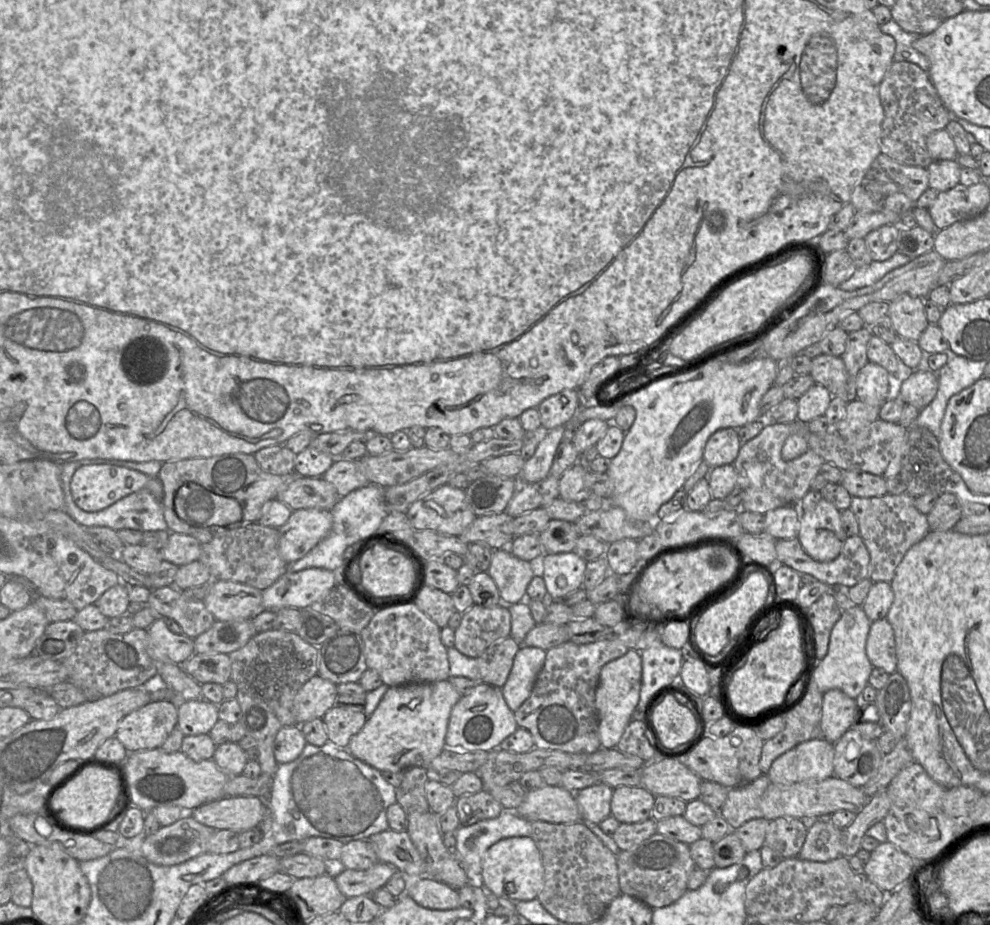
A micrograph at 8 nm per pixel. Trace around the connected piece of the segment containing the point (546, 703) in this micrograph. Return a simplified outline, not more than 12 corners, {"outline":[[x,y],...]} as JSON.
{"outline":[[617,640],[547,650],[530,697],[514,712],[535,748],[601,748],[601,669]]}

